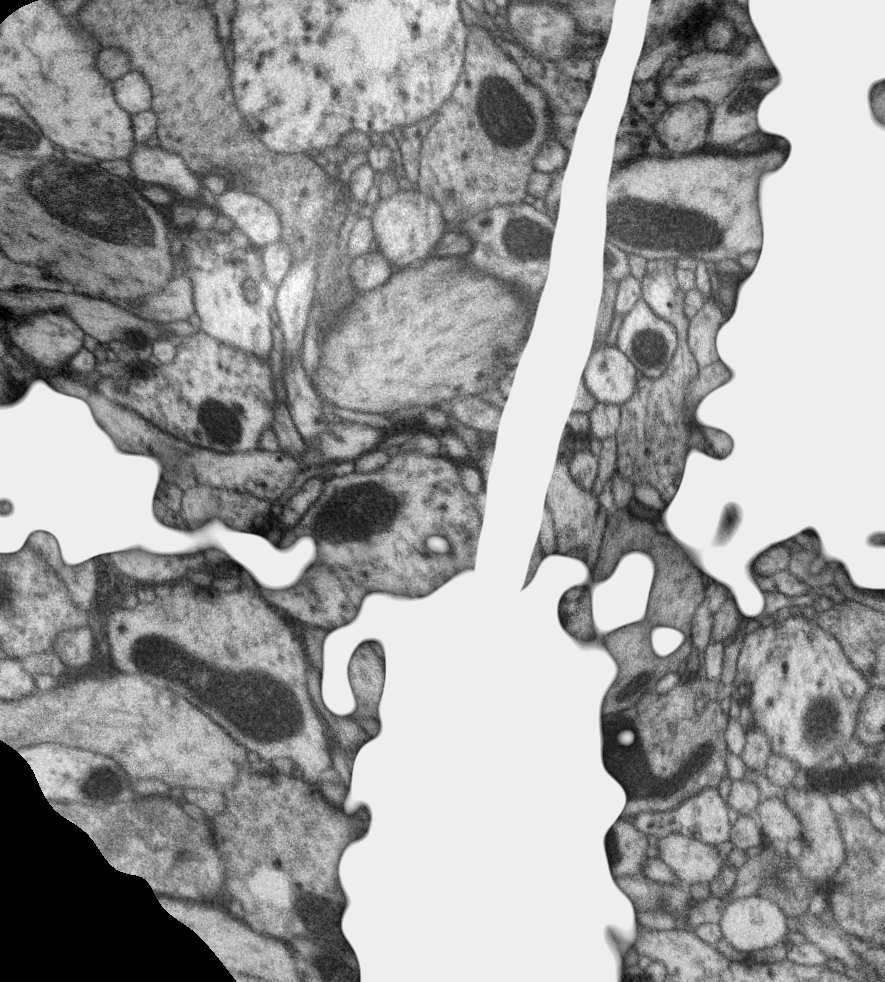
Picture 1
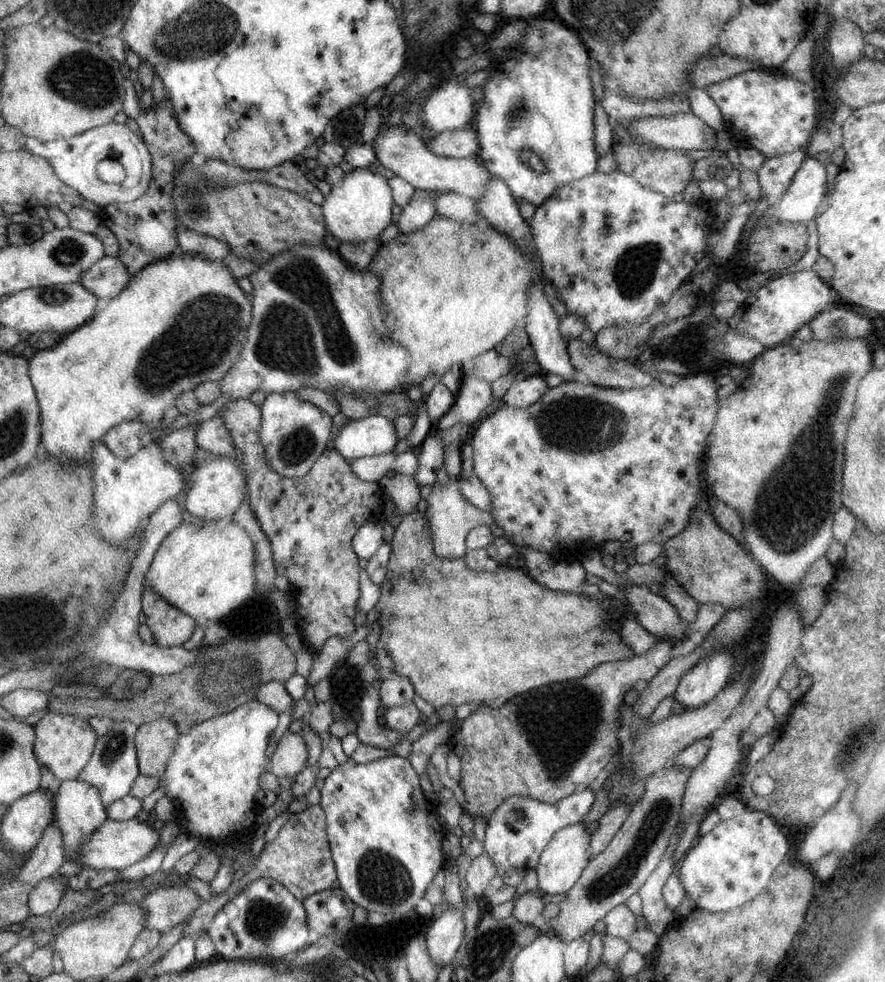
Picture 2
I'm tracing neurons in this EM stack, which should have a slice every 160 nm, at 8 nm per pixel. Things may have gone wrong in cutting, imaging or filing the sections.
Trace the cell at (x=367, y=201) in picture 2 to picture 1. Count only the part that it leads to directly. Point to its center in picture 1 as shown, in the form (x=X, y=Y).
(x=408, y=227)

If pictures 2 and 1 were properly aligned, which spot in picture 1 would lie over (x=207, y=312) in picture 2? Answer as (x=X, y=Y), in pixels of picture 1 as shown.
(x=623, y=207)

